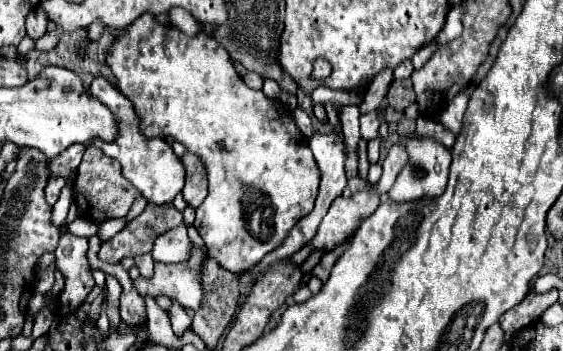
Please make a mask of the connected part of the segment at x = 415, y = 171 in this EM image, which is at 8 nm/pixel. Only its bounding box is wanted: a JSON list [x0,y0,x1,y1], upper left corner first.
[389,133,451,203]

